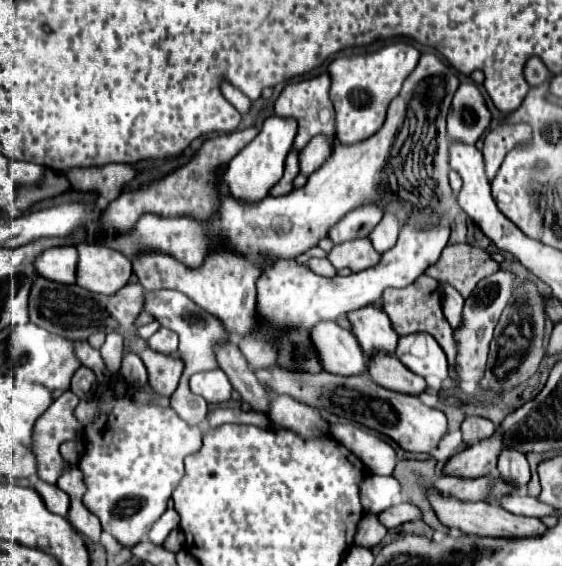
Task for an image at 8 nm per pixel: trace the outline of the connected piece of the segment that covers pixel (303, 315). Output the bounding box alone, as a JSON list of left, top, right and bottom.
[238,215,451,371]

